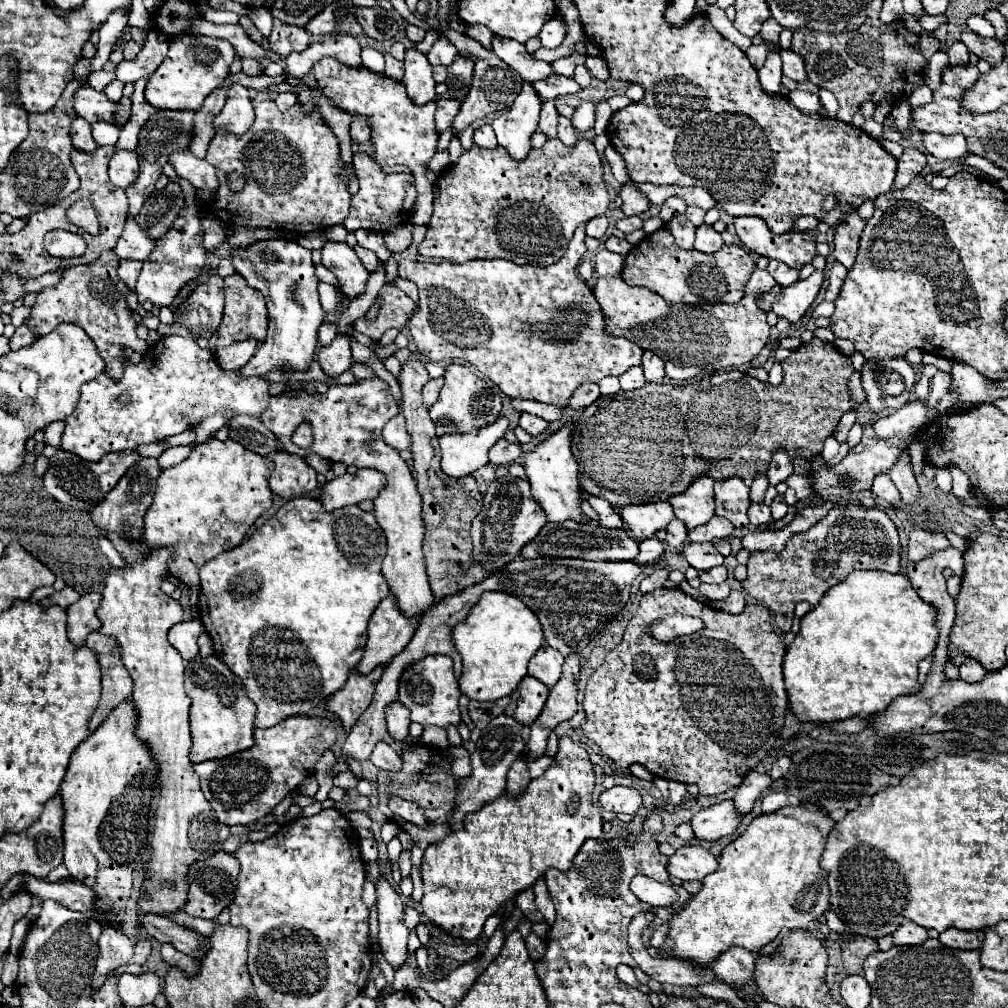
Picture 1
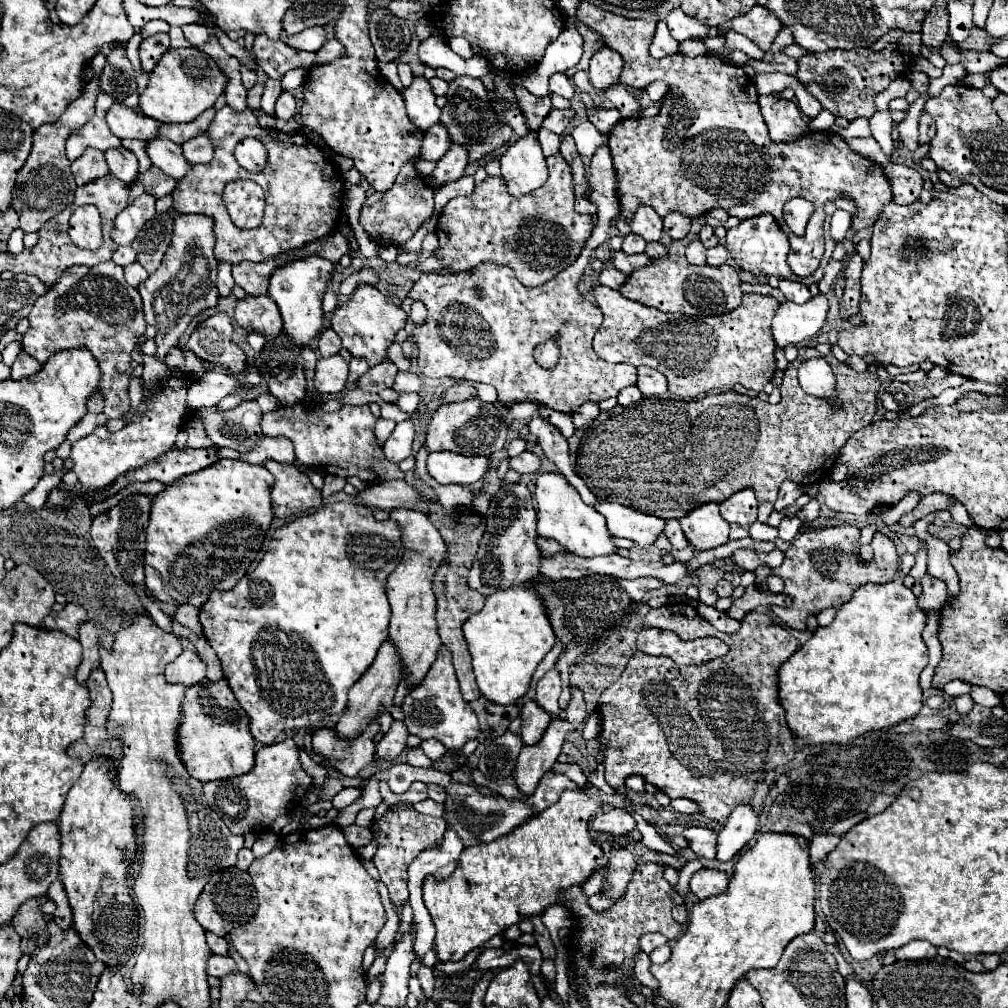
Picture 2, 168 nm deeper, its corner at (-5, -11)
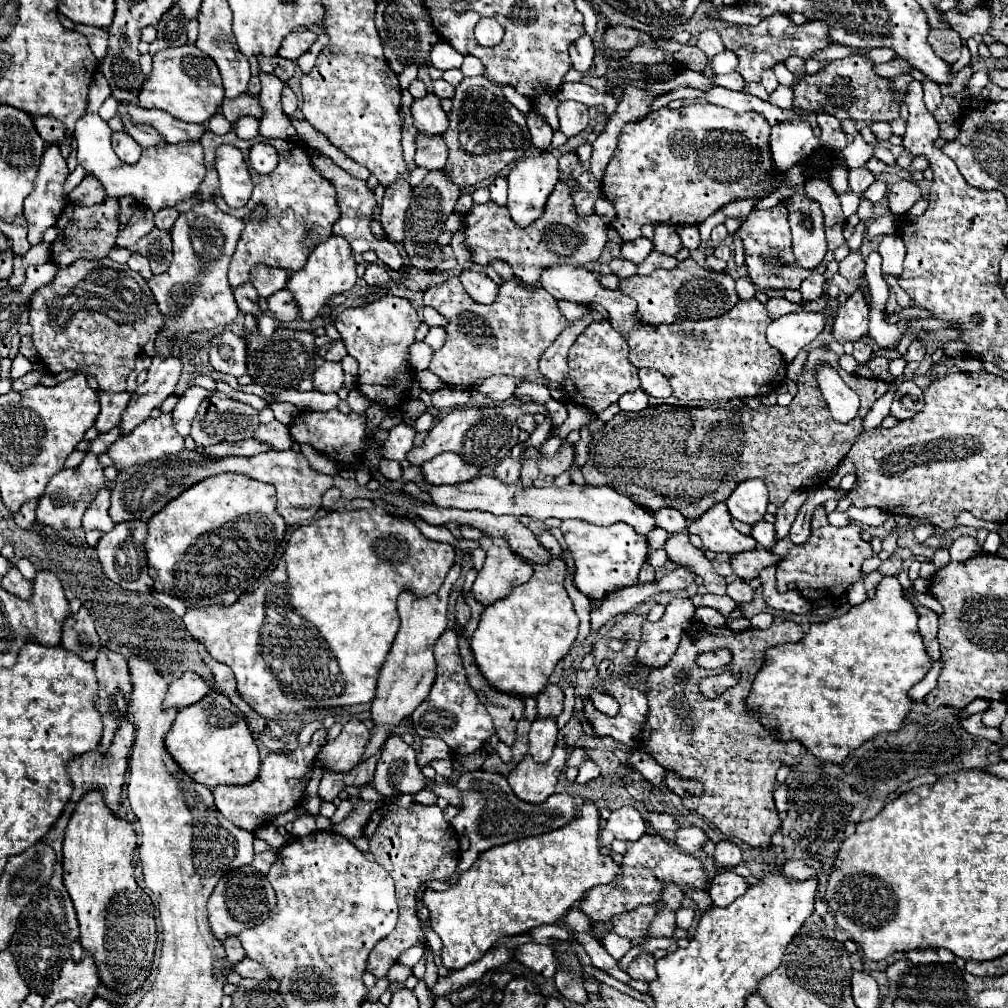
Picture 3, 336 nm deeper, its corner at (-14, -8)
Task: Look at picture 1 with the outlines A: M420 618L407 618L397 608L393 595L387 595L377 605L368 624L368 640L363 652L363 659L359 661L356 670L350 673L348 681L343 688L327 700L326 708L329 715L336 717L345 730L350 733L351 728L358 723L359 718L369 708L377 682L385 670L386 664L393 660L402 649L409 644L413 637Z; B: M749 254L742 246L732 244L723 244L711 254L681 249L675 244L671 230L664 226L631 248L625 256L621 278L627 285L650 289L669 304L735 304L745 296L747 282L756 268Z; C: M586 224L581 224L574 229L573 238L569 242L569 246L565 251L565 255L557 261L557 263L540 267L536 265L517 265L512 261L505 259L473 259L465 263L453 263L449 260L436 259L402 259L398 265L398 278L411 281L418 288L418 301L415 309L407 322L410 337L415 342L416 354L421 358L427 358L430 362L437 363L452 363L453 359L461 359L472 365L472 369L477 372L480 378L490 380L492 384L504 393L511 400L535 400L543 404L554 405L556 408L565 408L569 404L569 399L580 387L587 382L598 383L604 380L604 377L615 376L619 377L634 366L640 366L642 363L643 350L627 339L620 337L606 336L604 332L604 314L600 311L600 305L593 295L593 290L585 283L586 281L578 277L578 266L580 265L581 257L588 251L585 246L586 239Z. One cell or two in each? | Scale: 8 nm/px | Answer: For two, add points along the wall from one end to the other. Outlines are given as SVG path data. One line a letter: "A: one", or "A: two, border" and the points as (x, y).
A: two, border (384, 666), (377, 666), (368, 673), (358, 673), (356, 669)
B: one
C: one

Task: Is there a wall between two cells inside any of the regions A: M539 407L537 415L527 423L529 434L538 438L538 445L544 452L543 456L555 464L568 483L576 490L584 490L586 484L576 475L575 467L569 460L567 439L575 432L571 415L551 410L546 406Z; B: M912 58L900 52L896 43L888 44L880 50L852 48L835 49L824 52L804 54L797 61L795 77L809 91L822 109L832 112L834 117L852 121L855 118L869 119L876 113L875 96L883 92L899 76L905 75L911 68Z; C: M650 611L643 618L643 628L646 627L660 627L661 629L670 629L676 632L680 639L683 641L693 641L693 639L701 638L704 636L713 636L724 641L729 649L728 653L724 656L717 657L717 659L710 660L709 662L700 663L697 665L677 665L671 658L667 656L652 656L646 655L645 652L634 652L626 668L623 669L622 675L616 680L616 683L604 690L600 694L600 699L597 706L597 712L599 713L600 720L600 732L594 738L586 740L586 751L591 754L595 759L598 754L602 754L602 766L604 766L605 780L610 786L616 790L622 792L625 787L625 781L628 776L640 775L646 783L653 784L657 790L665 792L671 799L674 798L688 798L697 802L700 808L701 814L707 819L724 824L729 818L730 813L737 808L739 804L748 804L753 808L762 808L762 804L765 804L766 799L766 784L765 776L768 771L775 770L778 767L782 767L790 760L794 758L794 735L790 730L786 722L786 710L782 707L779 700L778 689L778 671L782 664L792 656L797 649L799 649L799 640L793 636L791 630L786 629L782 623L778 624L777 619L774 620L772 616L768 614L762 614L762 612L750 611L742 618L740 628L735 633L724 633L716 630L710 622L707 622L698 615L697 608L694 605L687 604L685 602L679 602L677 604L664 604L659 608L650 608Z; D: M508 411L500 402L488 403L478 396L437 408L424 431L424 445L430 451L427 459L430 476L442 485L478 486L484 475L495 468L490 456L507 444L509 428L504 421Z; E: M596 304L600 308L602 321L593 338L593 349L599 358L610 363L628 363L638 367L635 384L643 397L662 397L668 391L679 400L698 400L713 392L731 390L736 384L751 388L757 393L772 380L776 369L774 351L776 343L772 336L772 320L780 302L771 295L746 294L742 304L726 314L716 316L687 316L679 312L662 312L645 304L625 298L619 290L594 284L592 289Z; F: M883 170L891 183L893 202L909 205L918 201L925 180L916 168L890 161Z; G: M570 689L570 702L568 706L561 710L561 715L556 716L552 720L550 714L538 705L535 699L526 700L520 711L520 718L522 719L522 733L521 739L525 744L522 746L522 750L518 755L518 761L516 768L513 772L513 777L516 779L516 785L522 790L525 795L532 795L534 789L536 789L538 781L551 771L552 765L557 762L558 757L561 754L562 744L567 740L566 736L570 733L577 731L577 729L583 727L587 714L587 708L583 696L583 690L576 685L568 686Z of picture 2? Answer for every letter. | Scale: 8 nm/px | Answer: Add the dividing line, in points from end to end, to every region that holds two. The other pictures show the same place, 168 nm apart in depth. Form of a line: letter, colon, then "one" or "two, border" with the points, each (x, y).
A: two, border (536, 415), (545, 418), (566, 439)
B: one
C: one
D: two, border (430, 452), (451, 450), (462, 454), (477, 454), (489, 457)
E: two, border (638, 367), (646, 365), (657, 369), (665, 377), (668, 390)
F: one
G: two, border (552, 720), (537, 742), (525, 745)

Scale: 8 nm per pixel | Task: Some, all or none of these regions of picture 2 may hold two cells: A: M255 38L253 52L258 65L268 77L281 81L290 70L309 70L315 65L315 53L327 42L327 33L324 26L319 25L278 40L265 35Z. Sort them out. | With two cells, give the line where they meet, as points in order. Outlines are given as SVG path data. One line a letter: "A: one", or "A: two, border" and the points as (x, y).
A: two, border (283, 37), (290, 46), (314, 53)

